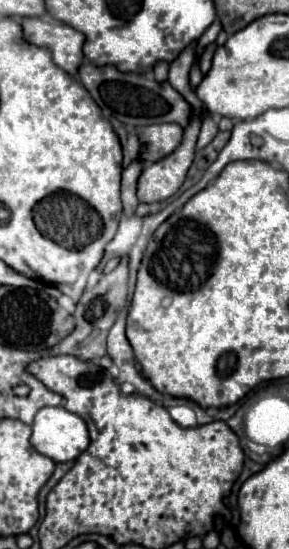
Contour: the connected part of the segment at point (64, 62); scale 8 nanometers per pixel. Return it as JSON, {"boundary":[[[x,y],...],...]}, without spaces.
{"boundary":[[[23,18],[21,28],[23,28],[23,38],[29,44],[51,50],[53,62],[59,68],[63,68],[69,74],[77,72],[83,60],[81,46],[85,42],[85,36],[81,32],[77,32],[67,24],[61,22],[57,24],[43,18]]]}

